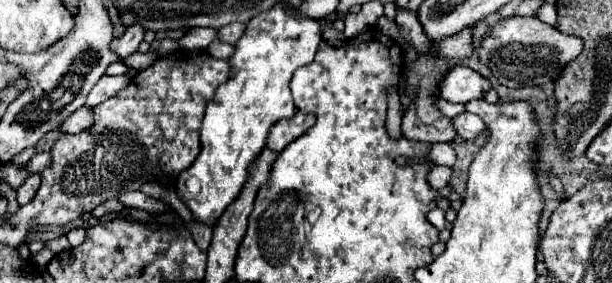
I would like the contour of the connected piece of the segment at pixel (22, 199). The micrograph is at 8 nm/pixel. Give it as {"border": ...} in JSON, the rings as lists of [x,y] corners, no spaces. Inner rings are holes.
{"border":[[[32,174],[32,176],[20,186],[20,192],[16,192],[16,194],[18,194],[18,204],[20,204],[20,206],[28,204],[28,202],[36,196],[38,188],[40,188],[40,176],[38,176],[38,174]]]}

